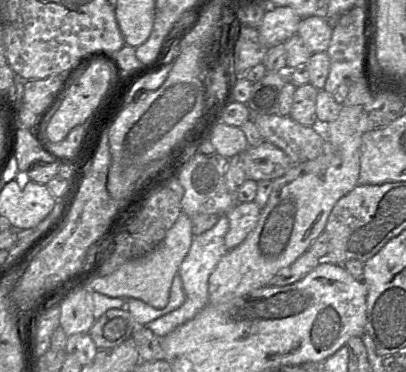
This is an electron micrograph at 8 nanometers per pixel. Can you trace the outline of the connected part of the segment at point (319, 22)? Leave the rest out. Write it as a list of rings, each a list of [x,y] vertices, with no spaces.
[[[310,16],[302,18],[299,22],[297,34],[312,54],[325,52],[328,49],[334,20],[336,19]]]

